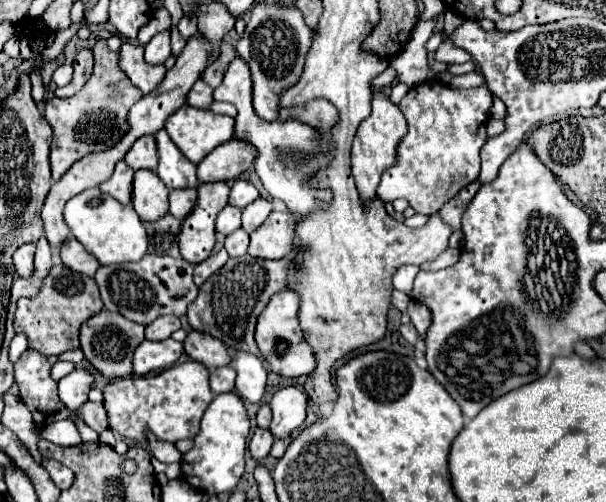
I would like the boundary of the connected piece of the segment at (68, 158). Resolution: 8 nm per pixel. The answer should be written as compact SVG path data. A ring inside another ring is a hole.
M105 40L93 46L95 68L87 84L69 98L51 98L45 106L45 118L53 128L51 142L51 174L57 182L75 160L89 152L111 148L127 132L127 112L141 98L141 90L135 90L131 80L117 66L117 52L109 52Z

